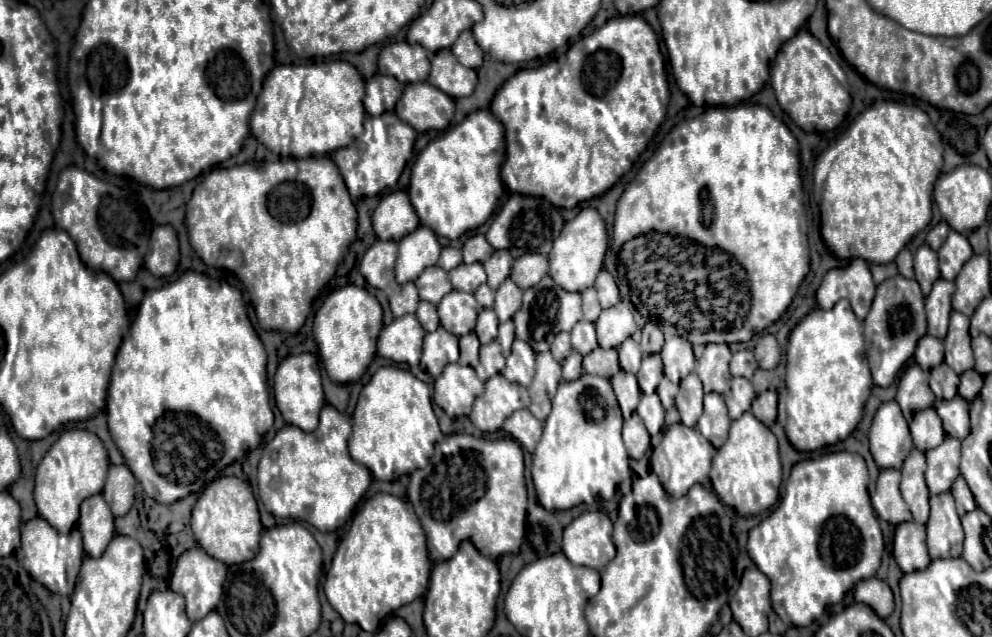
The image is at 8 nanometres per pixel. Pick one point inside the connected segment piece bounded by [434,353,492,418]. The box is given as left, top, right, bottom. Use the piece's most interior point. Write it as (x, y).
(456, 388)

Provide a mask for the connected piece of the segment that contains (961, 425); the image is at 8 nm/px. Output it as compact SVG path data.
M954 396L952 400L936 400L934 404L938 416L942 418L944 430L948 436L954 436L958 440L964 440L970 432L970 420L968 420L968 408L970 404L962 396Z

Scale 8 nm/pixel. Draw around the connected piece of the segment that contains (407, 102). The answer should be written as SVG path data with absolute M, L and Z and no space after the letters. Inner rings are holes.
M416 82L404 88L396 114L416 132L444 130L454 116L454 100L428 82Z

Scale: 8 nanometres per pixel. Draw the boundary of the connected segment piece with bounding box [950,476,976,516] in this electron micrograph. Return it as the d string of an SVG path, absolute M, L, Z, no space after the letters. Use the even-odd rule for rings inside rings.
M962 476L956 478L956 482L952 484L952 496L956 500L956 508L958 508L958 514L966 514L966 512L972 512L976 508L976 502L974 502L974 496L966 484L966 480Z

